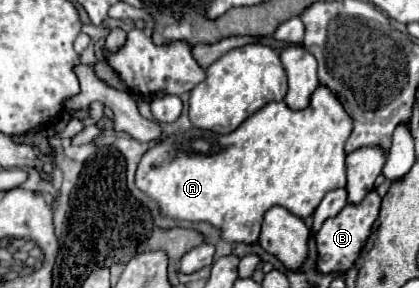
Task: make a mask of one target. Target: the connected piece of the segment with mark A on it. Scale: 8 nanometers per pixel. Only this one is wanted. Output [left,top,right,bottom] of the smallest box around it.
[135,85,351,243]

